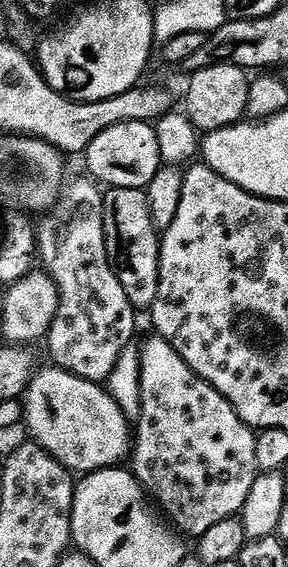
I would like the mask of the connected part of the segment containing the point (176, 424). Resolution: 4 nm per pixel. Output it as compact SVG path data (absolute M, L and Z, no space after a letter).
M151 335L141 345L139 366L139 398L143 406L137 422L139 430L133 433L130 472L150 494L154 504L159 504L171 516L170 524L180 534L192 539L201 538L211 527L239 515L249 498L259 473L256 430L241 420L235 408L208 381L200 379L163 337Z

